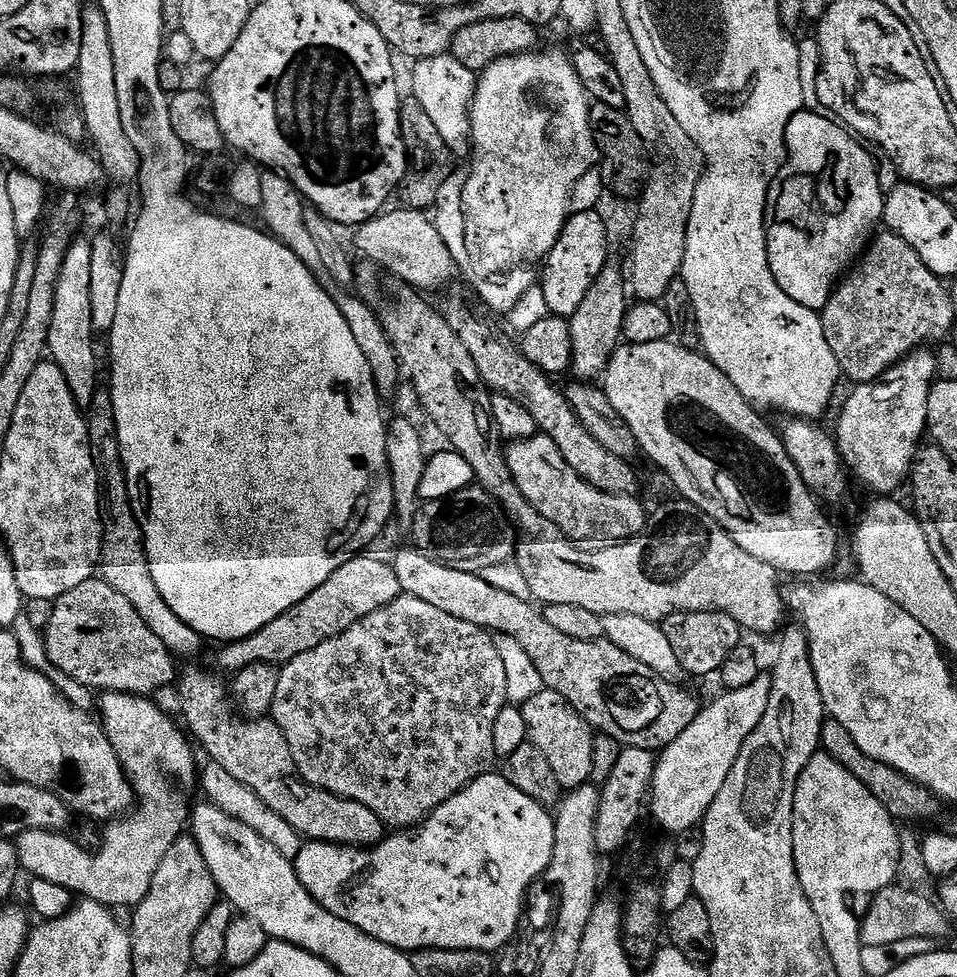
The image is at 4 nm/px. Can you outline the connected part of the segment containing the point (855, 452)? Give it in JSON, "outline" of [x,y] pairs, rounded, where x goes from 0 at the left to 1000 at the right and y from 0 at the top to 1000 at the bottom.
{"outline":[[[962,354],[939,368],[935,377],[923,381],[916,389],[894,393],[871,437],[874,459],[883,480],[891,488],[894,486],[911,506],[935,505],[932,503],[944,491],[946,494],[950,490],[952,472],[962,453],[961,445],[967,445],[970,436],[970,403],[979,388],[978,361],[970,358]]]}

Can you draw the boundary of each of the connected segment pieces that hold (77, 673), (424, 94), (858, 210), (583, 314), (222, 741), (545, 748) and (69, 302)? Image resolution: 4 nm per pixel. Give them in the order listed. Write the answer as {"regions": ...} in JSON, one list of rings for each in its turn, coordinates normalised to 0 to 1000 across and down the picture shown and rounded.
{"regions":[[[[97,592],[77,600],[69,608],[65,608],[55,617],[54,627],[49,638],[45,640],[44,648],[47,663],[50,666],[51,678],[64,692],[71,692],[87,704],[99,706],[101,709],[131,708],[137,712],[158,713],[166,704],[179,701],[185,695],[185,672],[179,665],[144,633],[144,624],[112,598],[108,592]]],[[[470,55],[436,61],[431,69],[431,90],[428,96],[445,113],[449,125],[454,125],[458,137],[466,145],[470,154],[486,150],[491,139],[491,116],[493,101],[497,95],[498,75],[491,73],[483,63],[479,63]]],[[[837,113],[833,119],[825,121],[825,125],[821,129],[821,141],[819,142],[821,167],[816,171],[815,177],[811,180],[810,184],[807,185],[807,193],[803,197],[803,210],[798,220],[798,233],[803,237],[803,277],[809,280],[812,295],[816,295],[827,307],[834,309],[834,313],[842,313],[852,319],[857,319],[865,312],[865,307],[870,299],[873,299],[874,292],[878,290],[883,279],[898,267],[901,259],[906,255],[909,247],[912,245],[913,238],[921,232],[924,224],[926,192],[915,188],[918,186],[920,180],[911,173],[910,162],[902,160],[898,156],[898,146],[900,147],[900,144],[892,141],[891,136],[875,126],[873,122],[866,121],[857,115]]],[[[633,272],[629,280],[617,293],[608,313],[600,317],[594,328],[595,342],[598,347],[598,368],[596,381],[606,391],[623,391],[630,386],[635,368],[650,352],[652,322],[658,314],[658,303],[654,298],[654,282],[641,272]]],[[[201,688],[191,692],[187,693],[186,705],[192,716],[190,737],[194,745],[196,740],[200,756],[217,769],[216,777],[220,781],[232,784],[232,788],[249,796],[253,805],[270,813],[270,817],[274,817],[274,821],[278,821],[278,825],[305,849],[323,861],[341,861],[364,867],[389,867],[401,859],[403,844],[385,825],[317,801],[307,784],[302,760],[287,737],[252,735],[243,722],[237,721],[240,708],[236,700],[217,688]]],[[[569,706],[558,710],[558,714],[551,716],[545,722],[545,728],[550,735],[552,760],[566,768],[566,773],[571,775],[571,780],[575,780],[579,788],[579,796],[583,796],[586,808],[597,809],[615,801],[619,796],[619,777],[621,776],[621,759],[619,758],[621,746],[599,727],[596,719],[591,719],[587,710]]],[[[76,245],[71,251],[61,285],[56,293],[56,309],[52,321],[49,363],[53,372],[60,373],[73,397],[76,409],[90,416],[100,405],[100,356],[96,353],[96,314],[94,313],[94,268],[96,267],[96,246]]]]}

